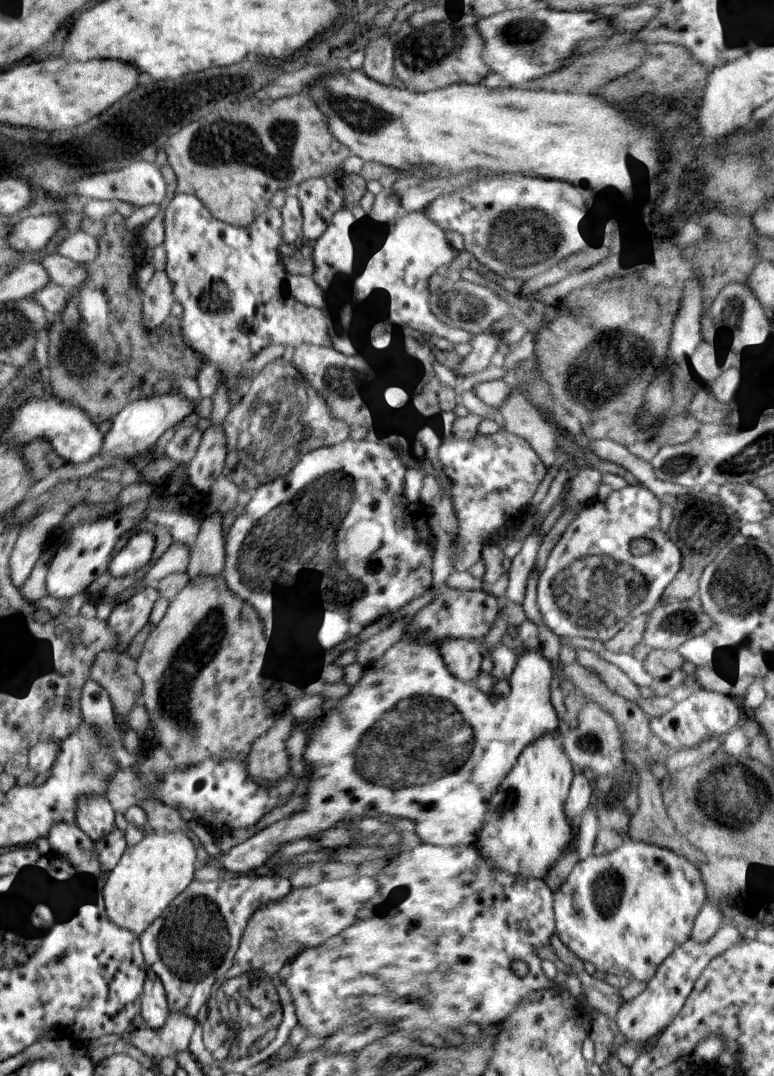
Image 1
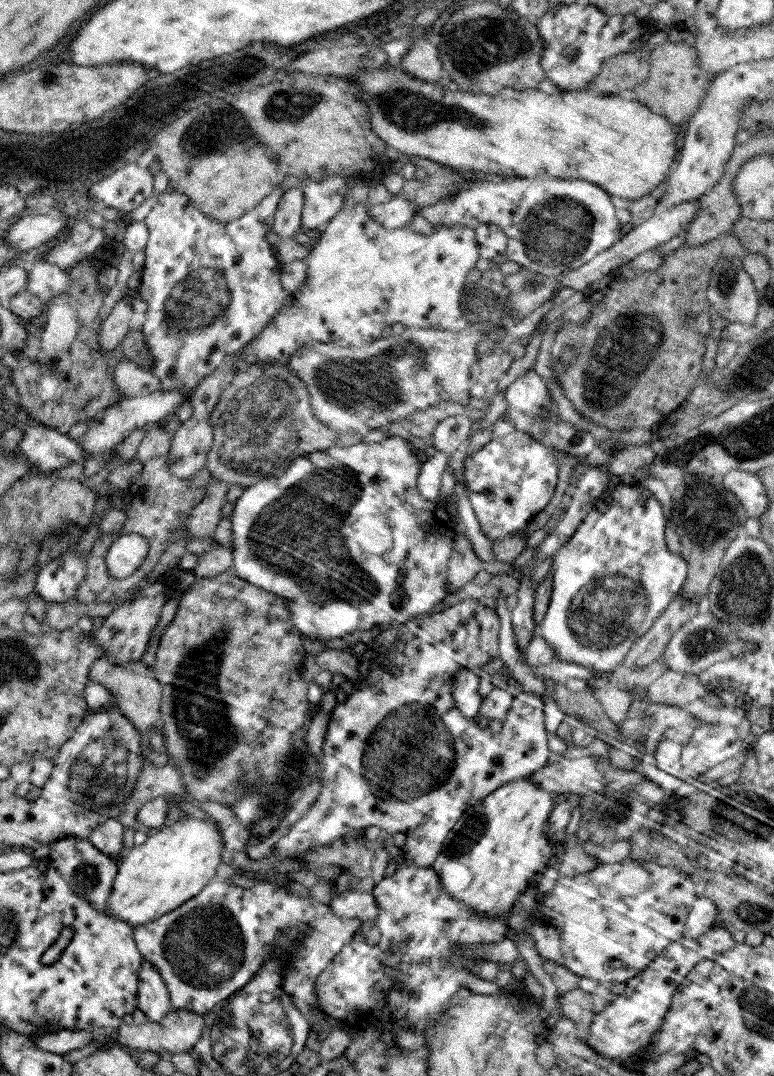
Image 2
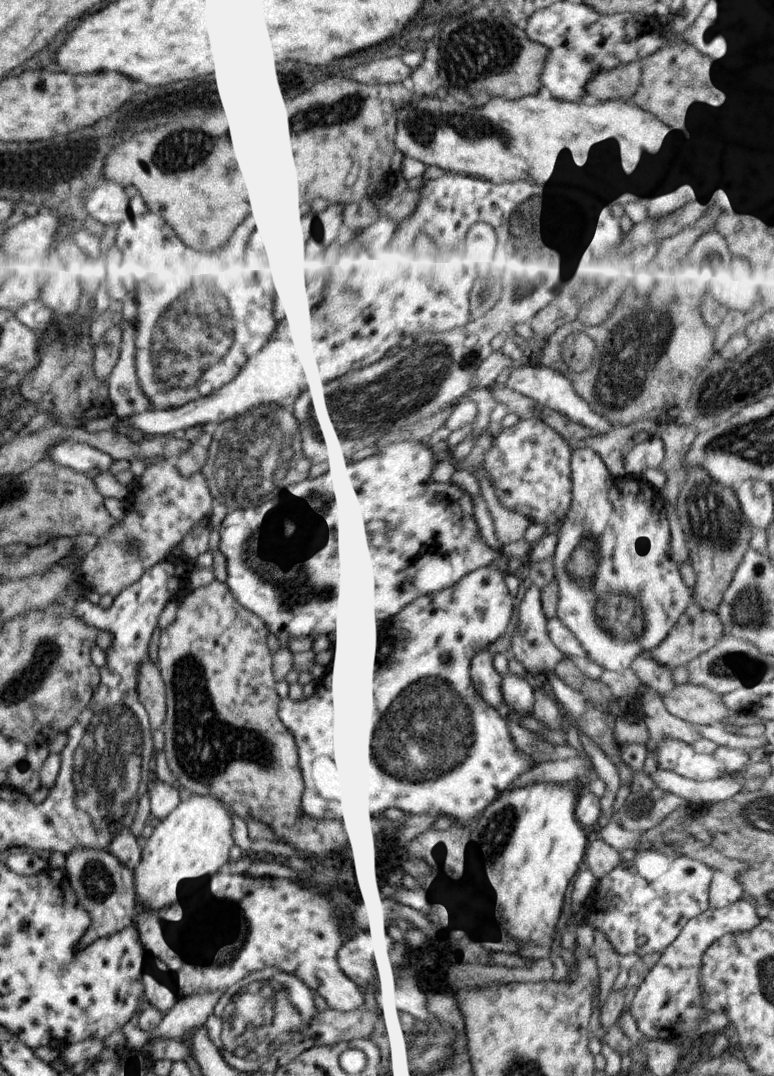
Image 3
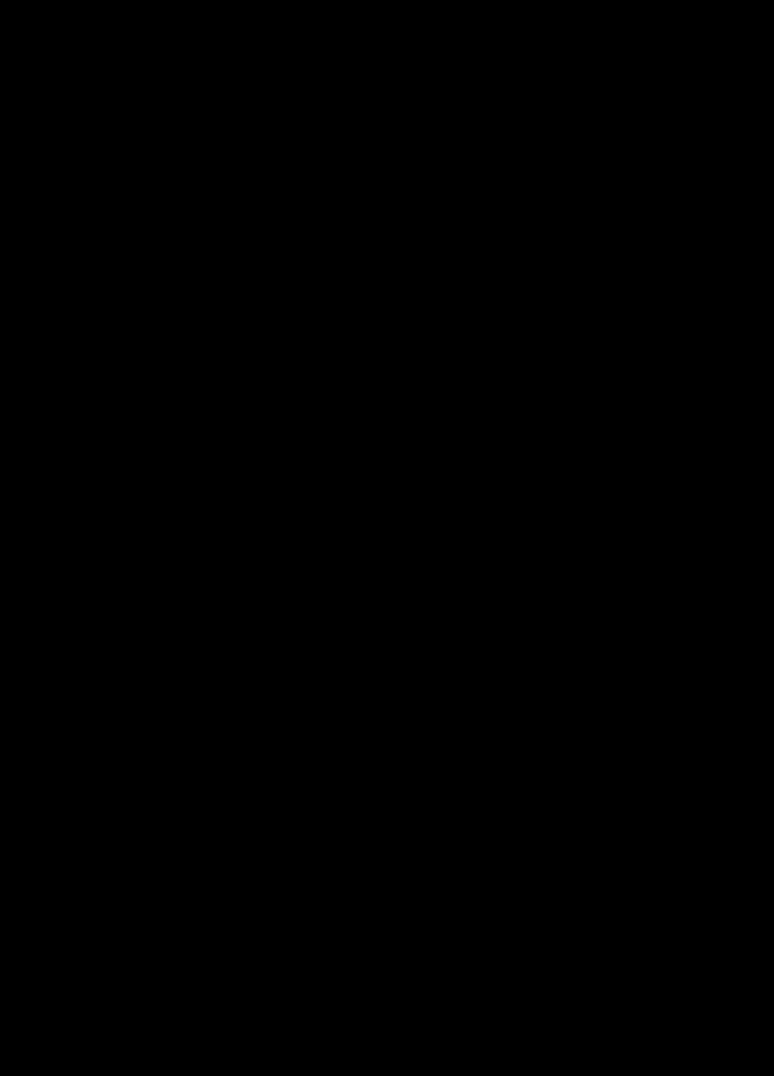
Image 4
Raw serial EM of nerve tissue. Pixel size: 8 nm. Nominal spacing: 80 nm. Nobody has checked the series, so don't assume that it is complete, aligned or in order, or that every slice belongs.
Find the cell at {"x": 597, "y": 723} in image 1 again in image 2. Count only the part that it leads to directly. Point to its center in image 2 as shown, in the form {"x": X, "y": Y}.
{"x": 583, "y": 777}

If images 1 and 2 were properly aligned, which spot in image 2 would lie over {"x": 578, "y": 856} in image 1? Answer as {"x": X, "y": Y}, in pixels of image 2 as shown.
{"x": 548, "y": 873}

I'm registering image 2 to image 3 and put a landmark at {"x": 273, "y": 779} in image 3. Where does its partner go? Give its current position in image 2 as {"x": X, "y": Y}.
{"x": 288, "y": 786}

